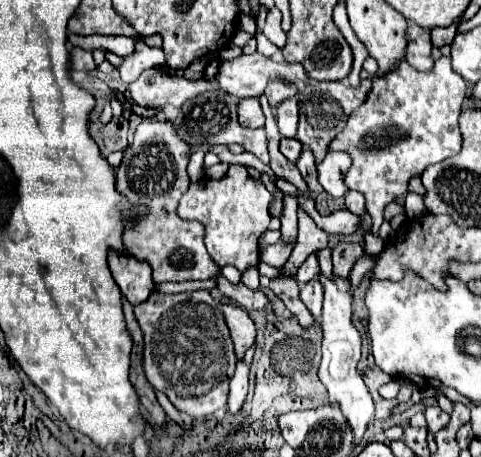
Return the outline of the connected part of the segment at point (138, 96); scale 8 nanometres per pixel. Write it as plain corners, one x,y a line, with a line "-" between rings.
146,70
142,76
128,86
130,98
138,106
163,109
167,104
181,107
192,96
198,96
206,90
218,90
216,80
184,80
184,78
170,78
162,76
156,70

